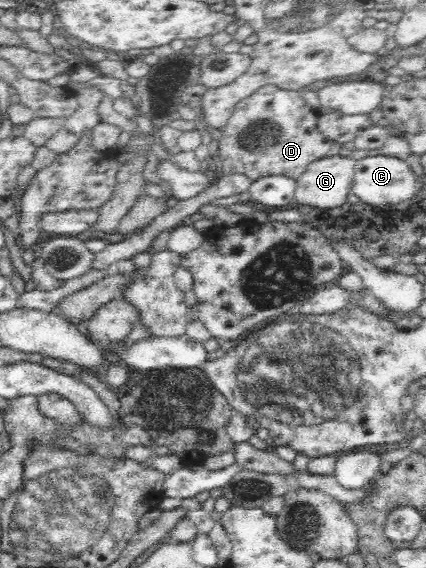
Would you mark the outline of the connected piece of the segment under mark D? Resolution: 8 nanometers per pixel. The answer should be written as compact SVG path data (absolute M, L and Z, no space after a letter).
M267 85L257 89L243 101L239 101L226 124L220 129L221 138L218 144L217 163L224 174L243 174L252 182L269 177L284 175L297 180L308 165L324 157L339 155L341 143L333 142L317 129L320 114L311 110L304 101L302 92L283 90L275 85Z

